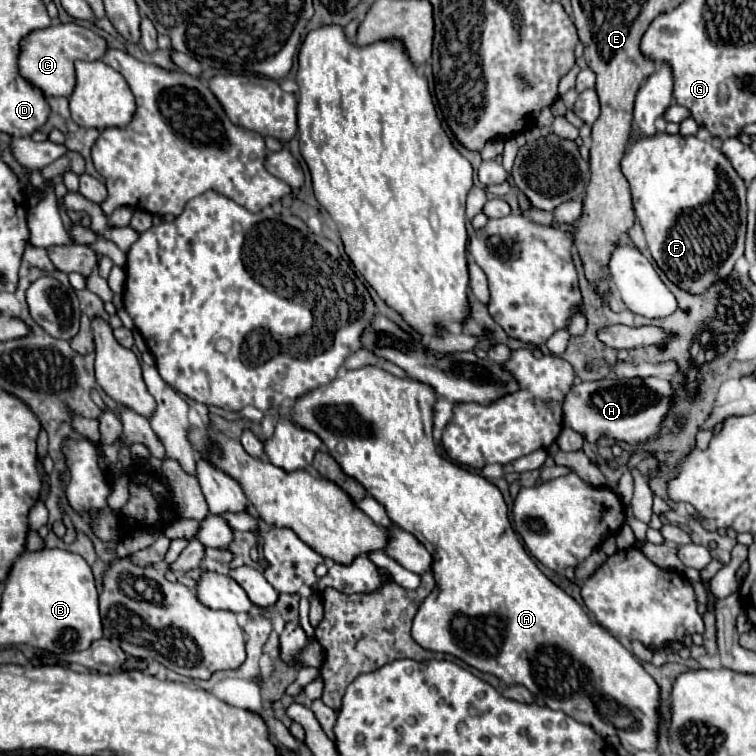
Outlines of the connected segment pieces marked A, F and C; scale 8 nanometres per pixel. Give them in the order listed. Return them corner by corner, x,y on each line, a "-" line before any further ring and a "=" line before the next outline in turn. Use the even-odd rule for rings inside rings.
362,366
358,370
346,370
344,374
336,376
330,384
326,386
320,386
308,394
304,394
302,398
298,398
294,402
294,410
292,410
292,416
290,420
296,424
296,426
302,426
304,430
310,430
314,434
318,434
318,438
326,444
330,456
340,464
340,468
344,470
344,474
348,474
350,478
358,480
366,492
376,498
378,502
382,502
382,506
386,508
390,520
396,524
396,526
402,526
402,530
414,534
424,546
428,552
432,552
434,556
434,564
432,564
432,574
436,578
436,588
434,592
424,600
424,604
420,606
416,618
414,618
414,624
412,624
412,638
426,650
432,650
432,652
442,652
442,654
452,654
456,658
460,658
462,662
466,662
468,666
472,668
478,668
480,672
488,672
488,674
494,674
496,678
500,678
502,682
506,682
506,686
516,686
516,684
522,684
526,686
536,698
544,700
548,708
552,710
562,710
566,712
568,716
572,716
574,720
582,722
582,724
588,724
594,728
596,734
600,734
602,738
608,738
608,736
618,736
624,744
628,744
630,748
634,750
656,750
658,748
658,724
660,724
660,704
662,704
662,694
660,694
660,686
656,684
656,680
642,668
642,664
632,656
632,652
620,644
612,634
608,634
604,628
600,626
594,626
588,618
588,614
582,610
582,606
572,600
566,592
562,592
552,580
548,580
540,570
538,566
534,564
534,560
526,554
524,545
519,535
512,530
512,522
509,518
509,510
504,498
502,498
502,492
492,484
488,482
484,476
480,474
474,474
474,472
468,472
460,466
454,466
450,460
442,458
438,452
436,452
436,444
434,444
434,438
432,438
432,406
434,406
434,400
436,400
436,394
430,386
422,384
422,382
416,382
416,380
410,380
410,378
396,378
394,374
382,370
382,368
376,368
376,366
=
664,132
638,140
622,158
622,174
630,184
634,212
646,234
648,250
670,282
688,294
700,296
732,274
736,260
744,254
746,184
722,150
698,136
682,138
680,134
670,136
=
76,22
48,26
34,30
20,40
18,70
20,76
34,88
42,90
46,96
70,96
74,90
74,62
76,60
100,60
104,56
106,42
90,28

